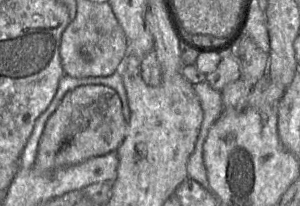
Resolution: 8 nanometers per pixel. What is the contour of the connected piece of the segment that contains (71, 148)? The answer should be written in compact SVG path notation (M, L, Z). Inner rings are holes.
M105 85L78 86L64 95L48 119L32 168L49 172L116 151L126 136L127 127L121 99L113 88Z

